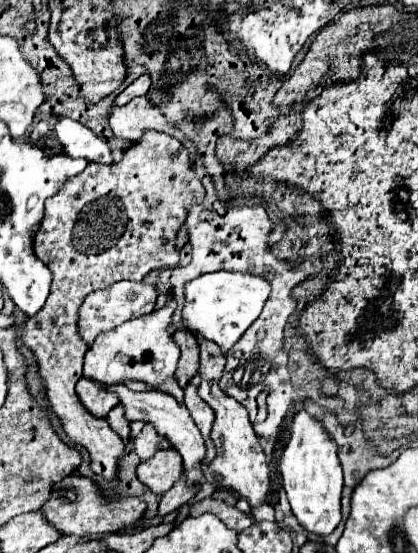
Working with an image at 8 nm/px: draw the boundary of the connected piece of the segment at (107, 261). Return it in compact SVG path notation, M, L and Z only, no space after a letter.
M146 132L142 140L138 140L130 150L124 152L124 160L116 164L88 164L84 172L64 182L58 194L46 200L46 214L42 226L34 240L36 256L46 262L46 266L54 274L54 286L46 306L22 326L22 340L34 352L40 366L40 376L44 380L48 400L56 416L62 420L66 434L80 446L84 446L92 456L92 470L106 480L114 480L118 470L118 458L122 458L124 442L110 428L106 418L96 418L90 414L84 404L78 400L76 382L82 378L82 360L86 354L86 342L78 332L78 308L84 298L96 290L108 288L120 280L142 280L150 270L176 266L178 250L176 250L176 234L184 224L192 202L196 200L196 192L200 190L198 176L192 170L190 154L182 146L180 140L162 134L162 132Z

